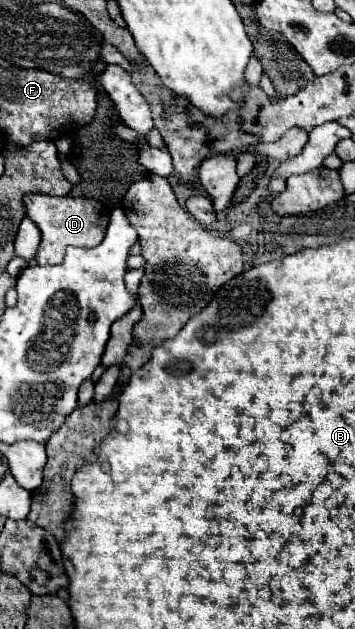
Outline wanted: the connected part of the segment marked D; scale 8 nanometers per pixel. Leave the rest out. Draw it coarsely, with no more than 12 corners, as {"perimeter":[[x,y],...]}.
{"perimeter":[[26,194],[42,242],[36,262],[66,246],[98,246],[110,208],[82,196]]}

